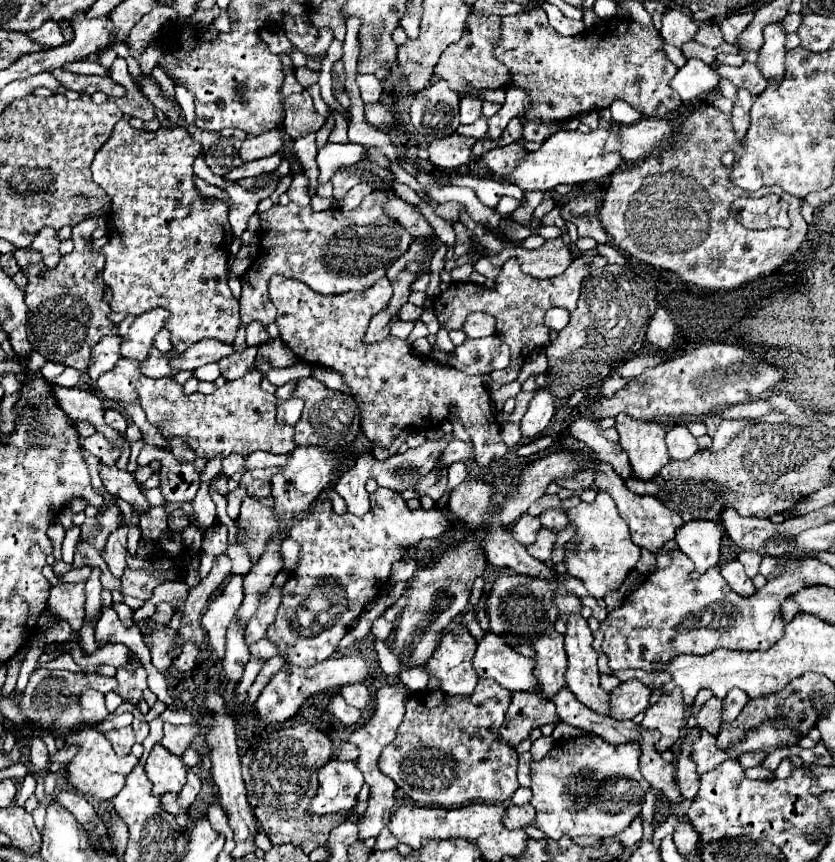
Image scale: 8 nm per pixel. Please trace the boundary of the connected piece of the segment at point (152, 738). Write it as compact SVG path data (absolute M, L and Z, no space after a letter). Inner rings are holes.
M159 716L155 720L151 720L149 726L151 726L151 732L145 738L145 742L143 742L143 756L140 758L140 762L143 762L143 764L147 762L147 756L153 750L153 744L157 744L161 740L161 736L163 736L163 720Z

